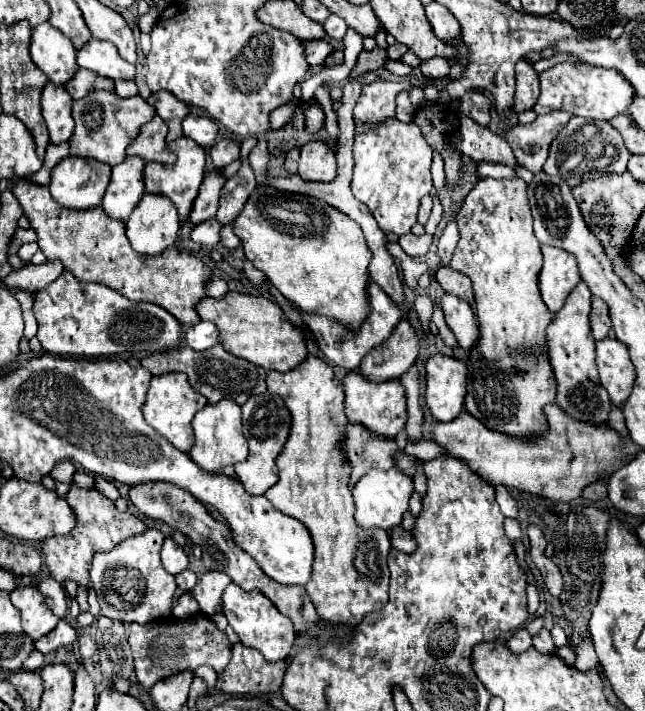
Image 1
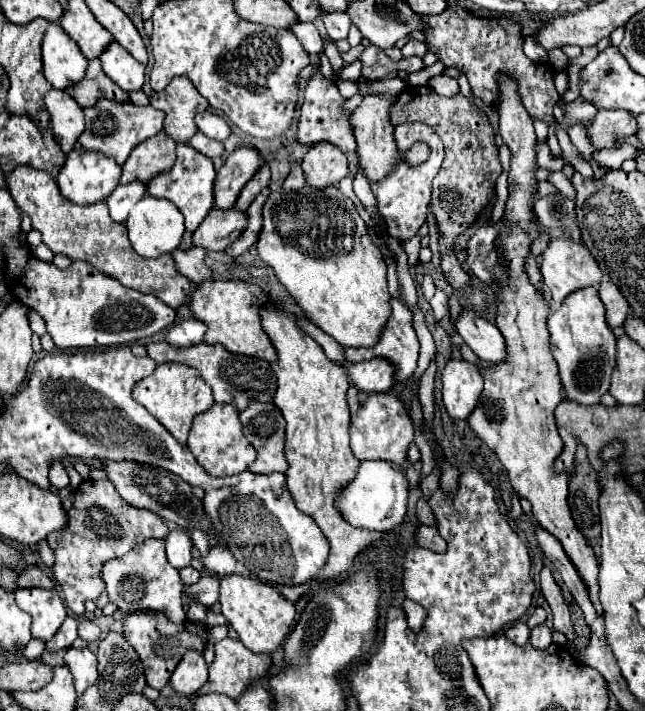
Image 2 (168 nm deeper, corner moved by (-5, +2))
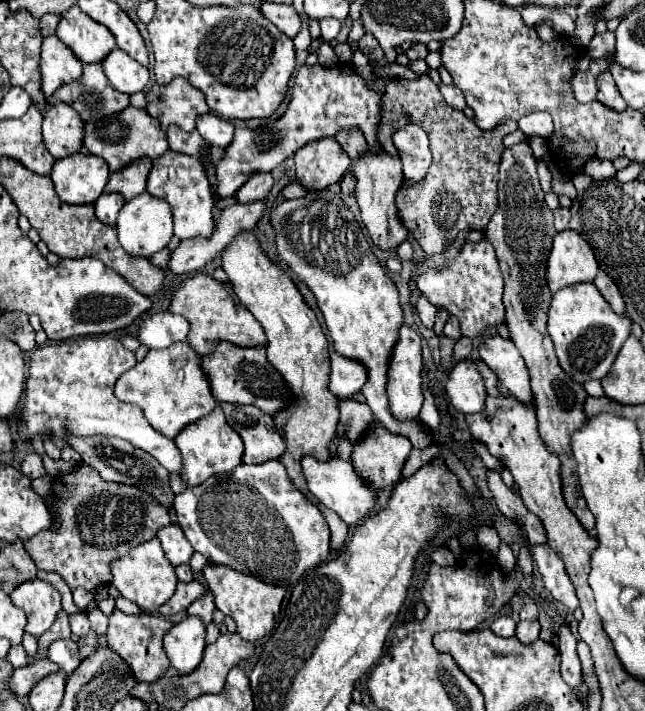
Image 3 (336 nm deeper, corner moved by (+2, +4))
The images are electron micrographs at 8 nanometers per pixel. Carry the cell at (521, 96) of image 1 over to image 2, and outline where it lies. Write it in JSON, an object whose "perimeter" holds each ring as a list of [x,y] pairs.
{"perimeter":[[[448,7],[446,15],[420,15],[422,23],[426,25],[426,47],[432,51],[438,61],[444,63],[444,67],[456,67],[460,73],[468,77],[468,83],[472,87],[472,93],[480,97],[484,103],[496,103],[498,101],[498,85],[496,85],[496,73],[510,73],[518,79],[518,89],[522,103],[532,119],[540,119],[550,123],[554,119],[552,107],[558,101],[558,91],[554,87],[554,69],[550,65],[532,63],[522,53],[522,35],[520,25],[502,19],[502,21],[488,21],[470,15],[464,9]]]}

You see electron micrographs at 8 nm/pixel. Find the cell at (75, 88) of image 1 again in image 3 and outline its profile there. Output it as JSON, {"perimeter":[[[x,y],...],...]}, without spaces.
{"perimeter":[[[85,65],[83,77],[79,81],[61,85],[51,95],[49,105],[59,101],[73,107],[85,123],[121,113],[129,107],[129,95],[111,87],[101,65]]]}

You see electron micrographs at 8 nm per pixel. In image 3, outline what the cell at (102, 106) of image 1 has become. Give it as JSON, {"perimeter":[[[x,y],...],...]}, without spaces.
{"perimeter":[[[127,107],[123,113],[109,117],[105,121],[105,125],[101,125],[101,127],[87,125],[85,147],[91,155],[103,157],[107,161],[111,173],[115,173],[115,171],[127,167],[127,165],[131,165],[143,157],[147,157],[147,159],[161,157],[169,149],[169,143],[167,143],[167,135],[161,129],[159,121],[155,121],[149,113],[145,113],[141,109]]]}

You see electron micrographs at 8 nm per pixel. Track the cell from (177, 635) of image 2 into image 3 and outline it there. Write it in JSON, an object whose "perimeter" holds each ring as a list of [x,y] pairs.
{"perimeter":[[[113,611],[113,615],[109,617],[109,627],[107,627],[107,645],[115,653],[119,653],[121,659],[125,659],[135,679],[157,681],[169,667],[169,659],[163,649],[163,635],[167,633],[167,629],[171,629],[171,625],[173,625],[171,621],[157,615],[149,615],[149,613],[125,615],[121,611]]]}

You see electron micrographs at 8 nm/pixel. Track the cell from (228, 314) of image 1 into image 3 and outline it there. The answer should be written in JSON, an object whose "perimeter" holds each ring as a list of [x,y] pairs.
{"perimeter":[[[197,273],[195,277],[181,281],[177,291],[173,293],[169,311],[183,315],[189,321],[191,331],[187,335],[187,343],[199,355],[209,355],[211,345],[217,341],[229,341],[235,345],[261,345],[267,341],[261,323],[251,315],[249,309],[241,305],[233,291],[233,285],[219,283],[211,275]]]}

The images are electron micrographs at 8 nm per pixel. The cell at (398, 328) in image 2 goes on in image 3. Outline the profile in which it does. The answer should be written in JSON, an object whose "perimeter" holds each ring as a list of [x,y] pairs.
{"perimeter":[[[403,325],[399,333],[399,341],[393,349],[391,361],[389,361],[389,381],[387,381],[387,395],[389,395],[389,409],[397,421],[415,421],[419,417],[421,405],[423,405],[423,389],[421,389],[421,369],[423,369],[423,357],[421,357],[421,339],[419,335]]]}

